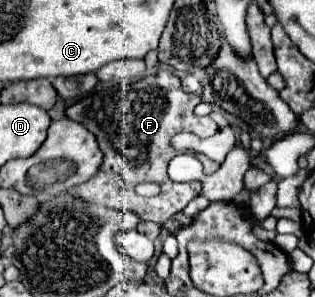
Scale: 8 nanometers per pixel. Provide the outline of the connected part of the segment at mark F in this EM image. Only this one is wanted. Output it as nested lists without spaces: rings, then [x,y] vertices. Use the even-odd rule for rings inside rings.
[[[164,69],[136,83],[114,83],[106,89],[92,91],[78,103],[70,105],[66,109],[66,117],[82,123],[90,133],[94,133],[104,153],[100,171],[84,185],[74,187],[72,195],[90,205],[102,205],[116,211],[132,211],[142,221],[154,221],[160,225],[180,213],[196,195],[200,195],[200,181],[174,183],[168,177],[168,163],[178,155],[178,151],[172,147],[172,137],[184,131],[198,137],[210,137],[218,131],[210,117],[194,115],[198,99],[198,95],[182,91],[180,79],[172,71]],[[142,181],[158,183],[162,193],[152,199],[138,197],[134,193],[134,185]]]

